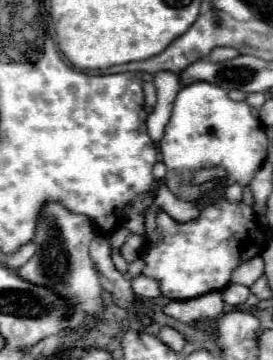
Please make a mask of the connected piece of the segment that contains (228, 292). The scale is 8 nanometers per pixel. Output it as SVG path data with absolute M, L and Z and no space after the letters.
M229 284L229 286L225 286L225 288L221 290L223 300L225 300L227 304L231 304L231 306L243 304L249 294L251 294L251 290L249 290L247 286L241 286L241 284Z

